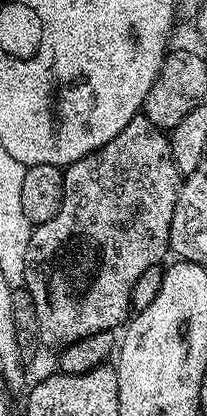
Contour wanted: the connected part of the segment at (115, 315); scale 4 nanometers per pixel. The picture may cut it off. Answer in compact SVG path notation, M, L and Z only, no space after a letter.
M143 114L134 117L126 126L126 130L122 130L122 134L110 138L110 142L106 142L106 146L86 154L86 158L82 158L78 162L69 164L67 168L63 169L63 174L62 210L58 210L58 214L54 214L54 218L50 218L50 222L33 227L30 246L26 250L26 278L24 279L24 287L34 298L34 306L38 310L40 343L47 347L49 344L53 350L65 348L68 344L88 338L90 334L98 334L102 330L119 329L129 319L130 313L133 311L132 291L134 284L138 282L138 278L142 278L143 272L151 264L160 264L163 261L163 256L169 255L170 222L174 218L174 206L178 202L182 183L180 171L176 169L176 163L172 157L172 142L169 133L165 129L154 126L154 122L150 122L150 118L146 118Z

